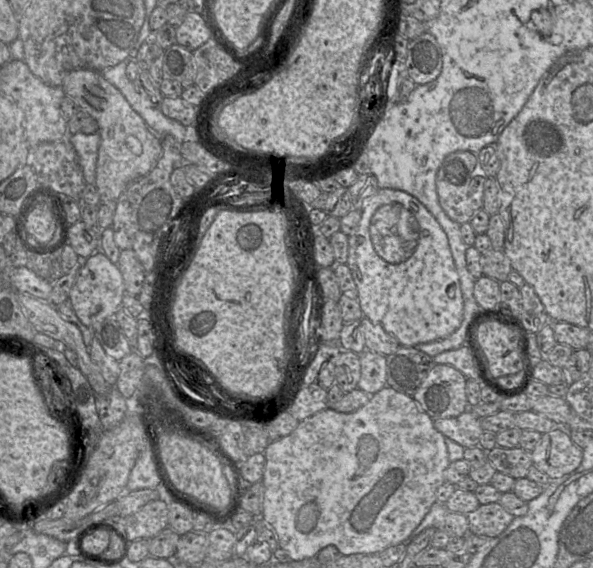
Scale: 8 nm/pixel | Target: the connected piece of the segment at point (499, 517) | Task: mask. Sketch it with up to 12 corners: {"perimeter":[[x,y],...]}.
{"perimeter":[[499,502],[466,516],[470,533],[500,535],[514,519]]}

